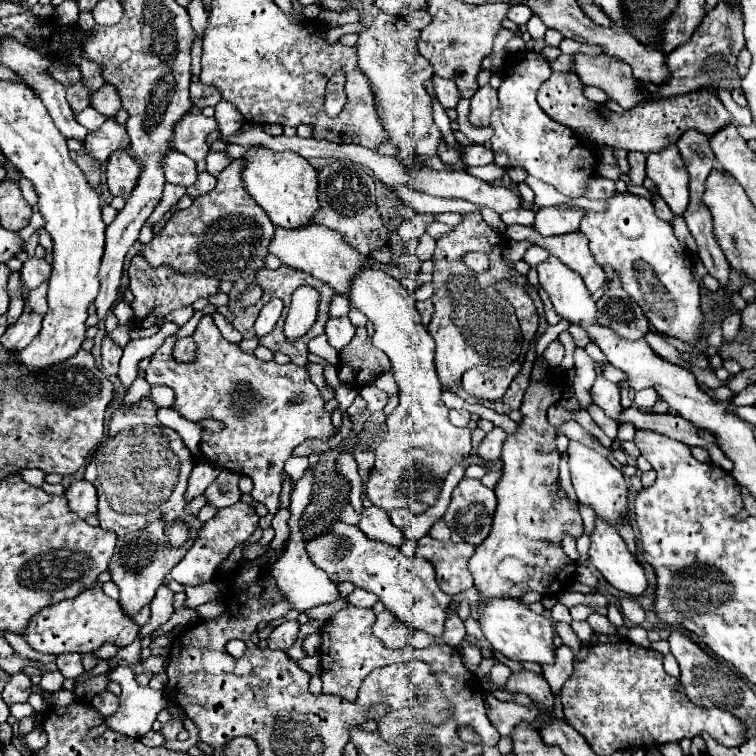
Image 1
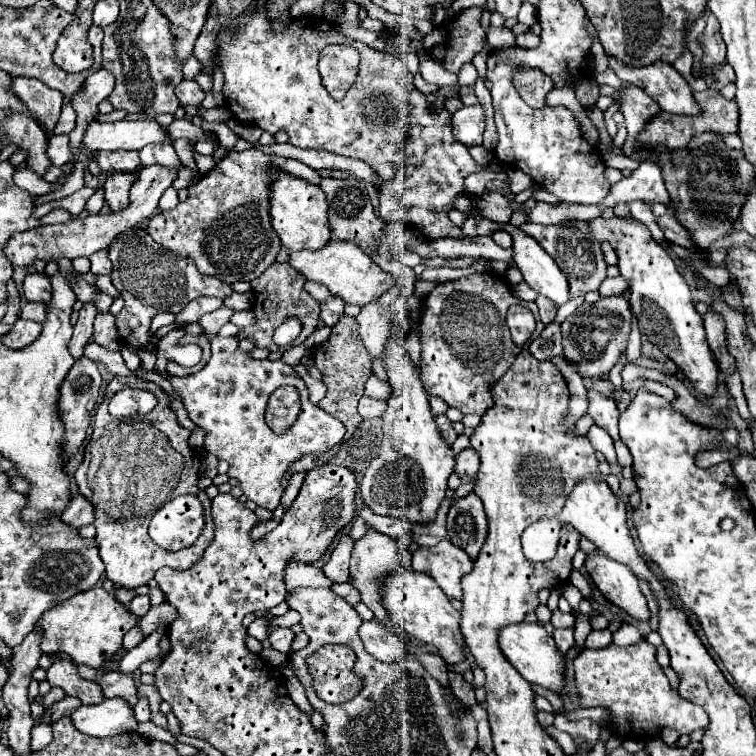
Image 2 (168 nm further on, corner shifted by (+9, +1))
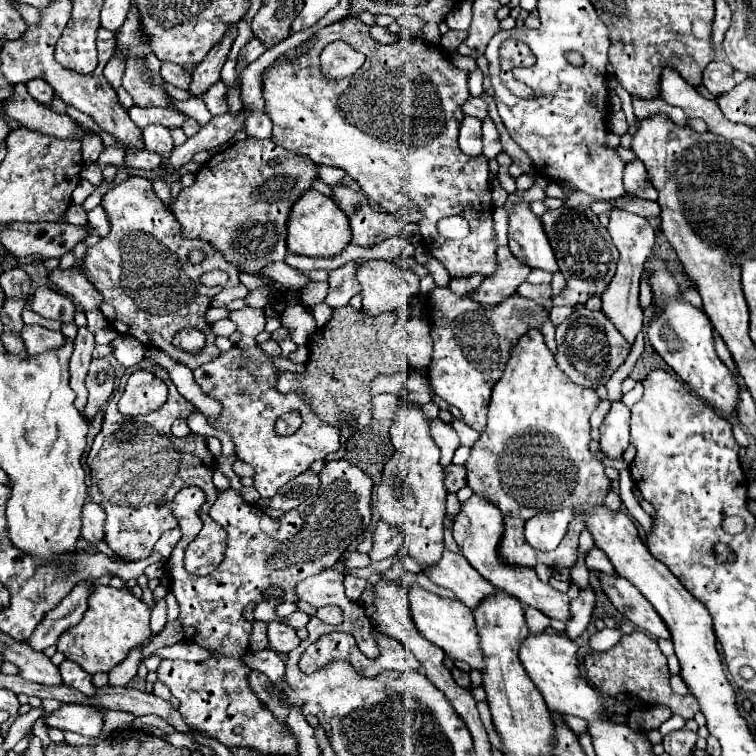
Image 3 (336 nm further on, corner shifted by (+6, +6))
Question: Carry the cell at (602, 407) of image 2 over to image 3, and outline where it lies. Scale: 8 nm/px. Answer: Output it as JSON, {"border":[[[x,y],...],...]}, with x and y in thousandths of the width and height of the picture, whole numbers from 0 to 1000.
{"border":[[[812,532],[794,563],[794,574],[794,595],[804,606],[820,606],[833,587],[833,540],[823,532]]]}

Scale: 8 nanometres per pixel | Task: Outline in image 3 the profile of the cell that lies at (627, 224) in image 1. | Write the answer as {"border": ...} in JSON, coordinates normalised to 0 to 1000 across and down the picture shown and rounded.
{"border":[[[862,336],[852,352],[860,360],[860,376],[865,384],[868,397],[868,413],[862,418],[862,426],[857,431],[857,452],[862,460],[876,471],[876,476],[929,526],[934,529],[944,542],[955,542],[960,548],[971,548],[979,534],[979,513],[968,503],[966,489],[958,484],[958,479],[950,474],[944,463],[944,447],[942,447],[942,429],[934,421],[934,415],[923,407],[918,407],[910,399],[897,399],[897,378],[894,370],[889,370],[884,354],[878,347]]]}

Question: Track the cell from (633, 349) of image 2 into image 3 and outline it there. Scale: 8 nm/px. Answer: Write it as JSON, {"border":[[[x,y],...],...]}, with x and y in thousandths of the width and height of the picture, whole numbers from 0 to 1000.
{"border":[[[849,362],[849,373],[847,373],[847,405],[857,407],[862,399],[862,381],[857,378],[857,362]]]}

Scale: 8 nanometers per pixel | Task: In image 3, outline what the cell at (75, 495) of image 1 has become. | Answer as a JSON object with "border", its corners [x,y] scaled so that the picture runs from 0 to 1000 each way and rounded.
{"border":[[[116,664],[108,675],[108,712],[116,714],[116,717],[132,717],[138,714],[138,675],[124,667],[124,664]]]}

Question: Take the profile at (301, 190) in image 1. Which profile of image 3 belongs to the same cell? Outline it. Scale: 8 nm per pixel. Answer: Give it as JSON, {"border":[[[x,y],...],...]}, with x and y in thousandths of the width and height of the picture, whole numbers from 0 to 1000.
{"border":[[[407,251],[402,262],[392,267],[381,291],[381,331],[386,336],[399,339],[426,339],[442,341],[447,339],[466,317],[466,304],[455,280],[444,272],[442,265],[431,262],[418,251]]]}

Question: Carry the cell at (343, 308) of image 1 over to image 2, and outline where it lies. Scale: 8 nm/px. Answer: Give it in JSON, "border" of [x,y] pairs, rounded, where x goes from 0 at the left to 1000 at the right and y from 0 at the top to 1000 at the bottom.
{"border":[[[406,372],[406,385],[414,390],[414,396],[419,396],[422,401],[427,401],[430,396],[435,396],[435,382],[433,380],[427,380],[427,377],[422,377],[422,374],[417,374],[417,372]]]}

